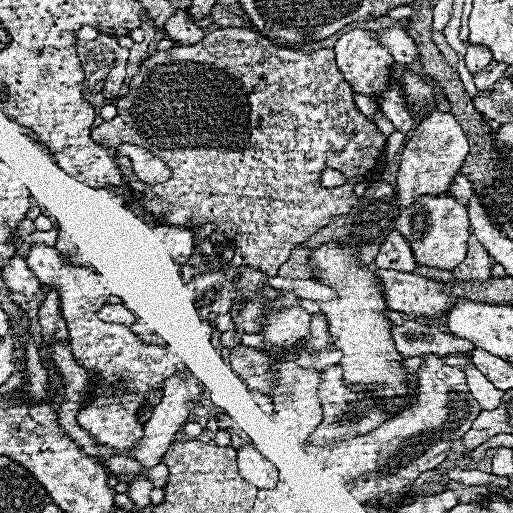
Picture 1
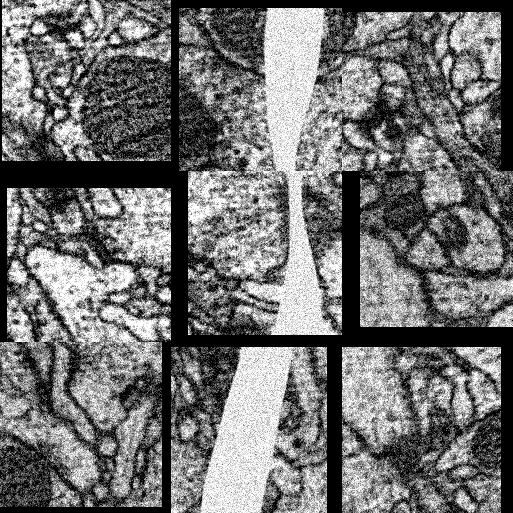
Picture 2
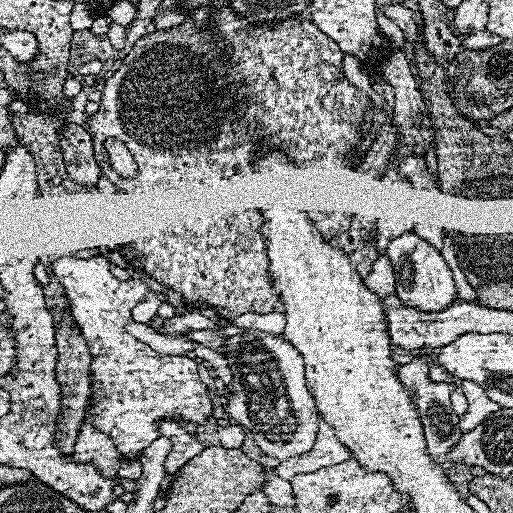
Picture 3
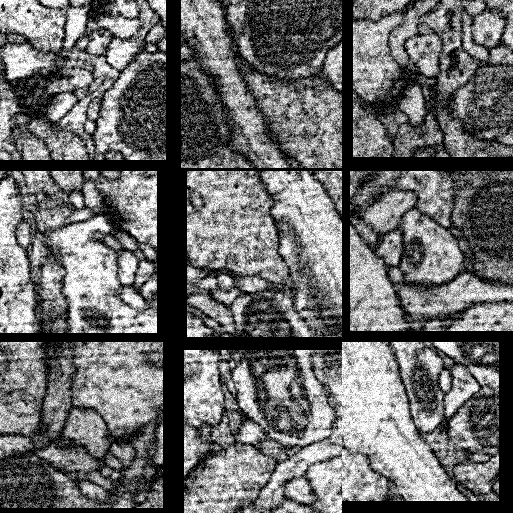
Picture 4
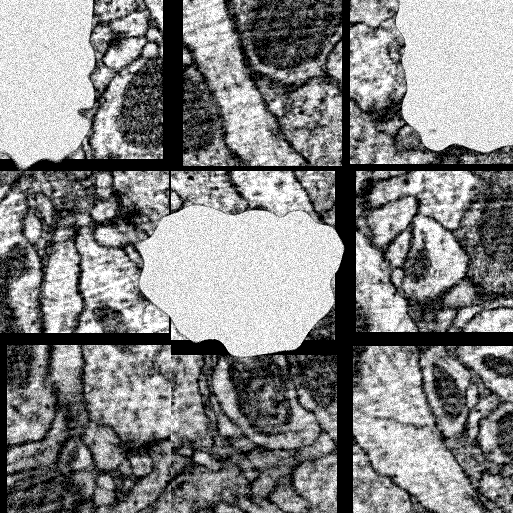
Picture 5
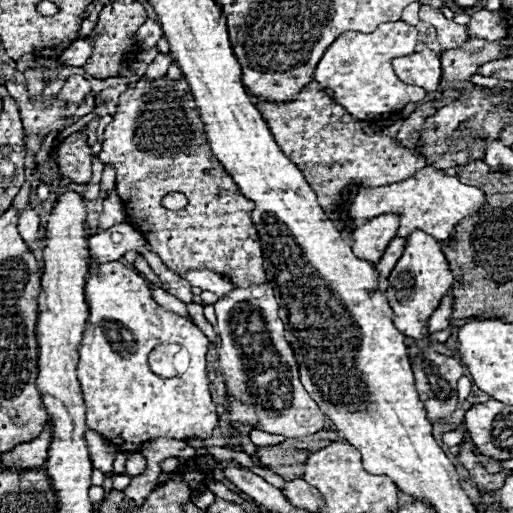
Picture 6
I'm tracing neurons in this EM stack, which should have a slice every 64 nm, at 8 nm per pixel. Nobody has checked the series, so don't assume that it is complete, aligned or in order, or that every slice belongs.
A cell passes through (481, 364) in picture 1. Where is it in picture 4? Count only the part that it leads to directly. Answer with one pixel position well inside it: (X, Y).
(465, 387)

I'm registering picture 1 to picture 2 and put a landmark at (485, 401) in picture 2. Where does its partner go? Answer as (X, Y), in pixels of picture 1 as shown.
(501, 378)

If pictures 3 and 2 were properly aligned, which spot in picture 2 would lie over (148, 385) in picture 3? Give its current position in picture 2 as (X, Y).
(114, 353)

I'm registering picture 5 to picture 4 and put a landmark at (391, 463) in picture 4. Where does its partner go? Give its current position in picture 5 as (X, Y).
(416, 479)

